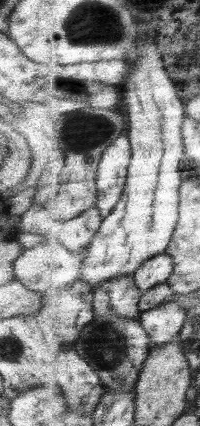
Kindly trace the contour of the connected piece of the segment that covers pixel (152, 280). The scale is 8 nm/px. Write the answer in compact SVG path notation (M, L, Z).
M168 252L155 255L136 272L138 287L145 293L168 282L174 275L175 267L176 261Z

